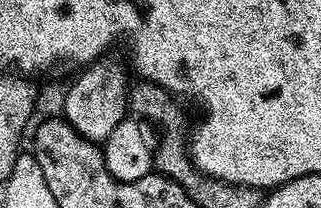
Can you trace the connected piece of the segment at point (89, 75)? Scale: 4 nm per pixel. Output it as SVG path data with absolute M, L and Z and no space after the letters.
M98 61L94 63L92 66L89 66L87 69L81 70L84 71L80 76L77 77L76 80L73 81L72 84L68 87L68 92L64 95L64 111L62 111L63 118L67 119L68 124L74 128L74 130L83 137L83 139L89 139L92 143L100 145L103 144L105 139L110 137L110 133L114 133L114 129L118 129L118 125L126 118L129 114L128 110L128 92L130 90L130 78L128 79L129 72L126 70L124 72L124 67L120 63L104 63L108 61Z

